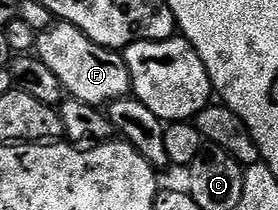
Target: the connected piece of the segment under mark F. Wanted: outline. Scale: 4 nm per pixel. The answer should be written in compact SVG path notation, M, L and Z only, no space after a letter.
M57 21L48 30L39 31L34 54L58 76L58 84L62 84L69 99L104 108L132 94L132 81L123 53L94 44L94 40L74 24Z

